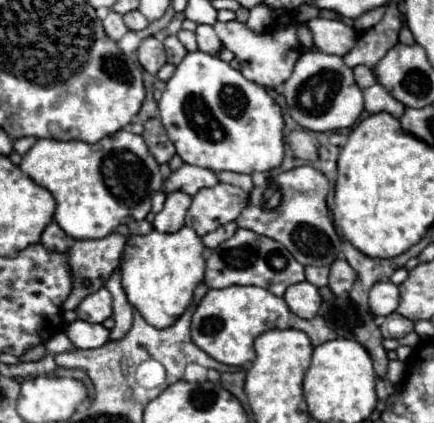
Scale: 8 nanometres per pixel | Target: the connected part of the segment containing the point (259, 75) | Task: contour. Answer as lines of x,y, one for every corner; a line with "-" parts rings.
216,21
214,23
214,31
220,37
222,45
226,49
230,49
236,59
240,61
240,71
246,79
262,85
262,87
280,87
290,75
292,75
292,67
300,55
300,43
296,37
296,25
286,25
286,27
274,27
270,33
262,33
256,35
252,33
246,23
240,21

